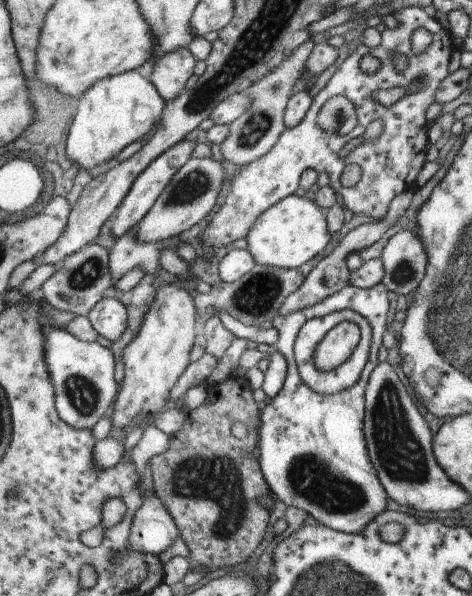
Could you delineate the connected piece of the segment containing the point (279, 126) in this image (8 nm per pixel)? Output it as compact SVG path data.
M309 39L283 65L271 71L267 77L261 79L247 90L254 98L254 101L251 108L241 118L229 125L230 137L219 146L225 159L237 164L237 166L247 166L271 152L271 149L277 144L278 138L286 129L284 116L291 98L291 92L293 92L293 86L301 78L306 62L313 54L315 47L315 42Z

